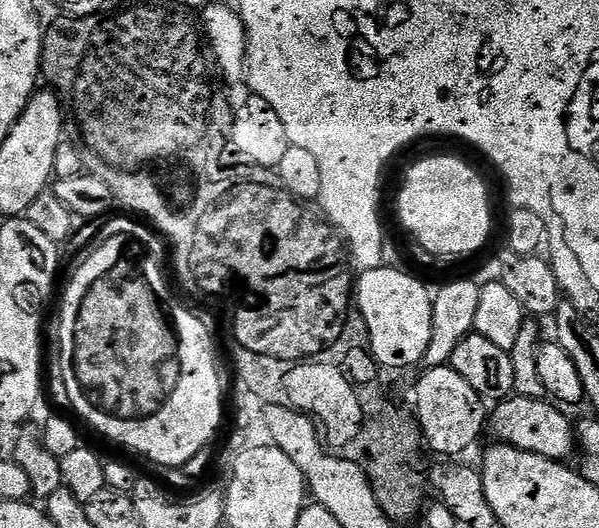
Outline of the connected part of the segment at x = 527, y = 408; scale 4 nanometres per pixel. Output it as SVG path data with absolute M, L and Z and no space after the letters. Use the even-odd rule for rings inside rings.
M512 395L507 400L500 401L497 408L491 412L491 432L497 435L496 439L503 444L509 444L512 448L520 448L522 452L534 452L536 456L542 456L548 460L568 461L569 455L575 452L575 424L564 416L562 409L556 403L548 399L532 400L526 396Z

